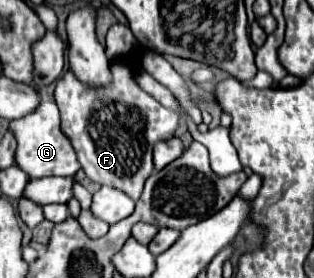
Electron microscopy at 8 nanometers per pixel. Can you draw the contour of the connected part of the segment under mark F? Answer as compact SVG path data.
M132 59L128 61L128 65L120 67L120 65L112 65L112 85L104 87L104 89L88 89L86 85L82 85L70 71L58 81L54 97L62 115L62 133L72 141L72 147L78 155L78 161L84 169L84 173L100 185L110 185L114 189L124 191L128 197L132 197L134 201L140 199L140 193L144 189L144 181L152 175L154 171L154 163L152 163L152 149L156 141L166 141L170 137L174 137L174 131L178 127L178 115L166 107L162 107L154 97L150 97L148 93L144 93L136 81L134 81L134 65Z

